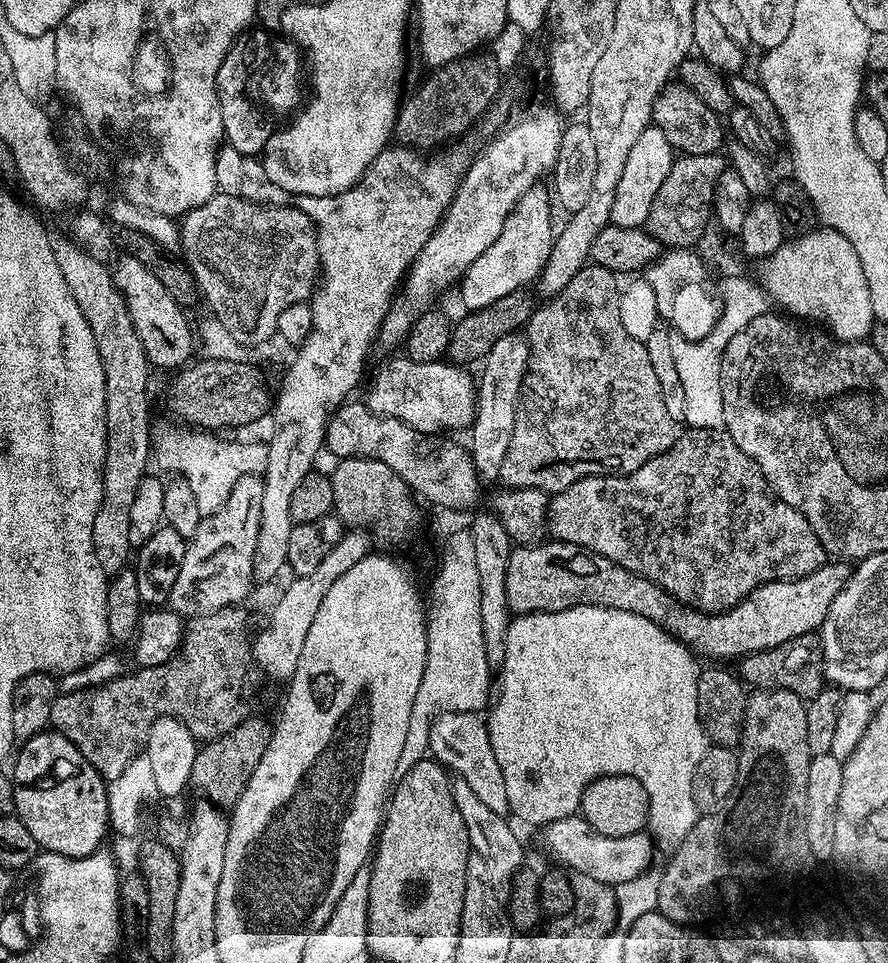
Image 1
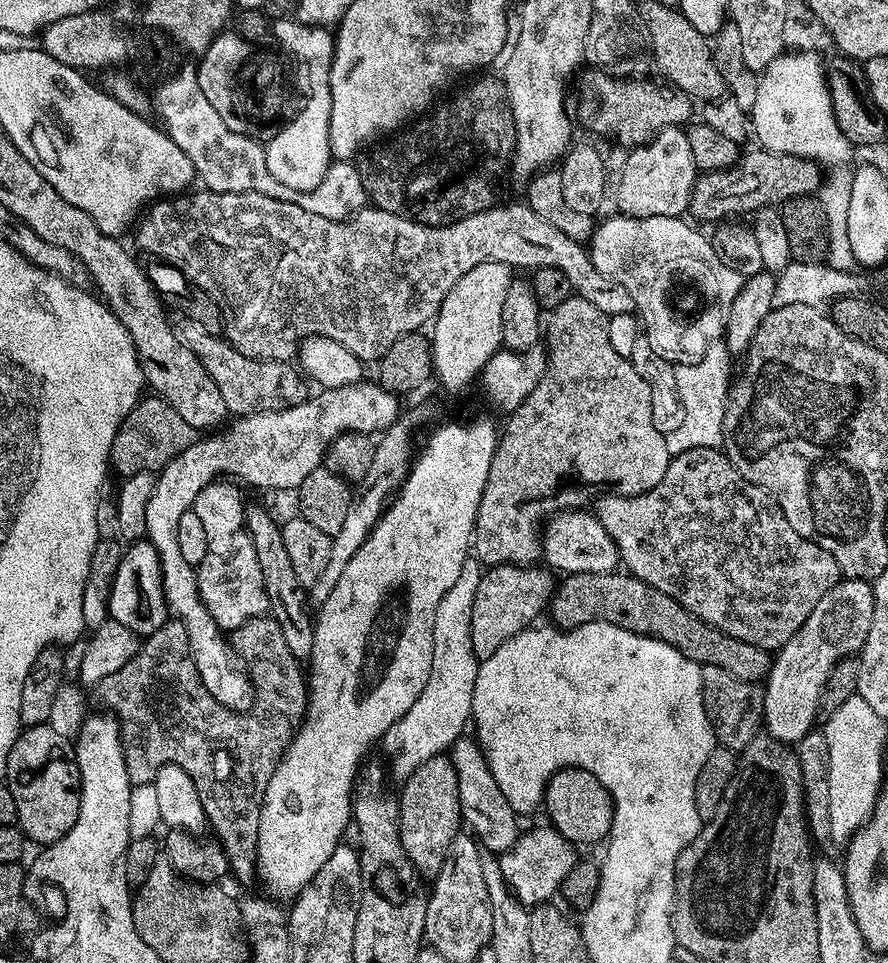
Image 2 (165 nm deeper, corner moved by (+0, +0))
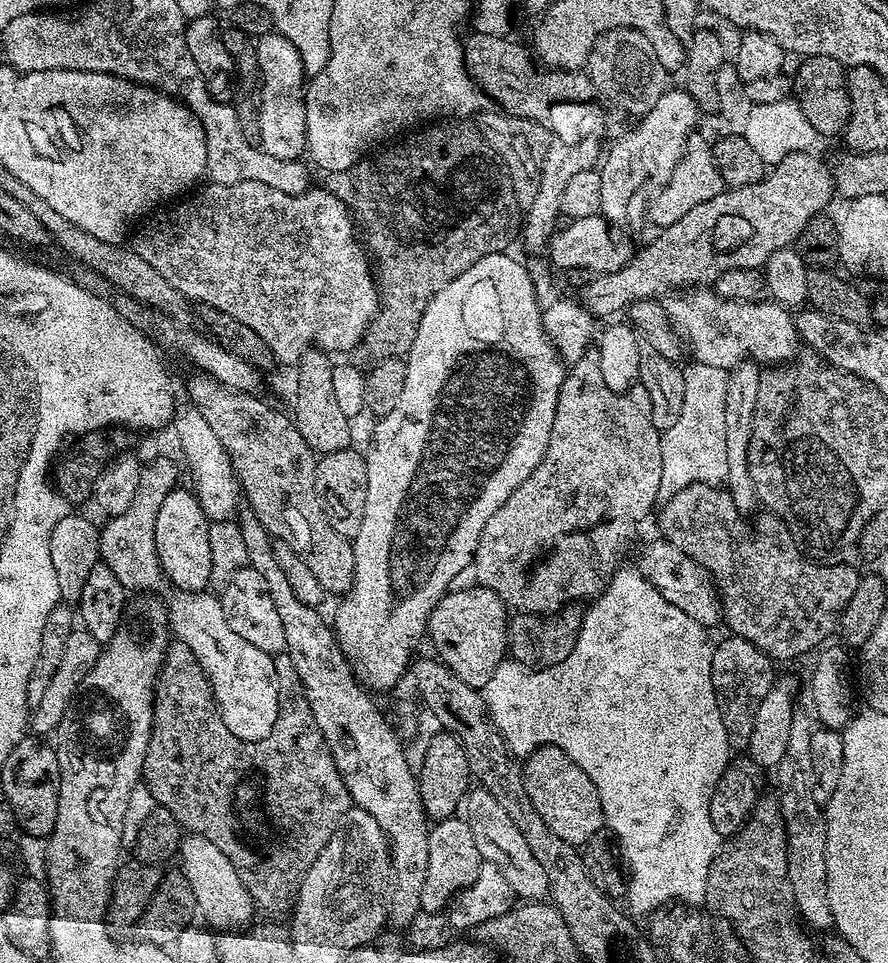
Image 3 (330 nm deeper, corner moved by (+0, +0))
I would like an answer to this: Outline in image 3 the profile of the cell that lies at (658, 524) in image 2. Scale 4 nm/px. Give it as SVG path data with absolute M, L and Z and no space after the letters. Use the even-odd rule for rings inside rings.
M691 484L678 494L667 497L663 504L659 509L659 535L678 546L682 554L694 558L698 566L711 574L720 594L722 620L725 625L728 623L727 631L731 635L754 642L758 650L780 662L796 660L807 652L815 653L825 643L823 640L839 629L843 611L862 577L860 572L855 572L857 569L853 565L825 564L809 558L790 534L786 522L778 516L757 515L756 525L751 528L744 521L745 513L736 505L731 493L720 486Z

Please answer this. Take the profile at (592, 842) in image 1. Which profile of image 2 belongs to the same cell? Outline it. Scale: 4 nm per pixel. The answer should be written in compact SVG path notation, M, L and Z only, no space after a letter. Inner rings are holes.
M551 826L532 828L529 832L521 831L514 846L499 853L502 878L521 904L525 906L543 904L551 901L559 893L566 874L570 874L570 870L577 862L576 852L574 845Z

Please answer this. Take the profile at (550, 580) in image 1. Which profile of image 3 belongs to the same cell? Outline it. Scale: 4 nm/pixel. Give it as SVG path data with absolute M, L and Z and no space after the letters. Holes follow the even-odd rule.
M473 586L466 590L450 590L434 606L428 619L427 639L436 647L435 655L466 686L483 689L494 670L508 652L508 622L510 609L498 594L489 588Z

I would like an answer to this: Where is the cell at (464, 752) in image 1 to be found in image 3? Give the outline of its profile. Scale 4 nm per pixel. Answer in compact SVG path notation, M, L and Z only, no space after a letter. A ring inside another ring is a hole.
M476 786L469 791L466 797L467 808L466 819L470 830L474 833L474 843L478 846L481 861L503 868L508 873L508 880L511 881L513 889L519 894L519 897L521 894L520 898L523 901L543 901L548 896L546 870L542 866L542 862L538 862L538 858L534 858L530 846L526 843L526 838L522 838L522 830L518 830L518 826L514 826L510 814L506 814L506 810L502 810L498 798L494 798L494 794L490 794L488 788Z

